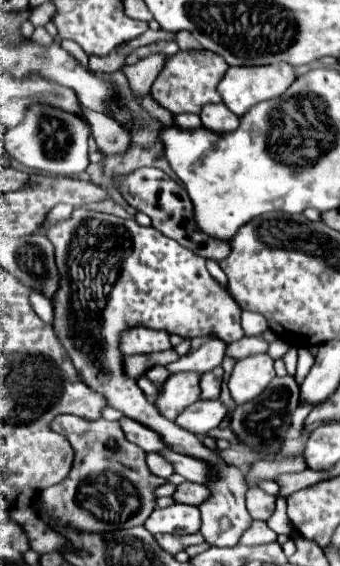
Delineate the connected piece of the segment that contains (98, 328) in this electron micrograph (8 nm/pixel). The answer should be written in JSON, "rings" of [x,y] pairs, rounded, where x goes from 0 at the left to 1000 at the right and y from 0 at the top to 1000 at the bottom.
{"rings":[[[235,366],[218,369],[200,390],[141,401],[135,419],[165,436],[165,472],[176,482],[176,507],[153,528],[153,574],[235,670],[306,698],[324,719],[459,761],[494,793],[588,811],[618,825],[618,839],[600,853],[618,867],[618,882],[588,896],[588,942],[624,966],[700,963],[712,942],[741,928],[718,889],[729,864],[718,836],[659,818],[647,804],[612,793],[571,765],[541,761],[459,726],[453,712],[418,698],[400,670],[365,655],[353,595],[388,578],[441,578],[529,595],[624,592],[682,606],[718,595],[706,578],[712,546],[612,482],[606,458],[512,422],[482,419],[465,405],[406,398],[394,387],[353,387]]]}

